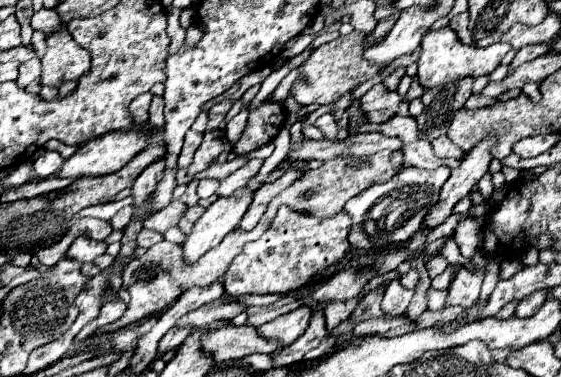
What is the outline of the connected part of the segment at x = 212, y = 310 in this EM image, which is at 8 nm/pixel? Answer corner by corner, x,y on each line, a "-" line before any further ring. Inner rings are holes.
223,293
223,297
219,297
217,301
211,301
203,307
199,307
197,311
191,311
189,315
179,319
179,325
193,325
193,327
205,327
205,325
213,325
217,321
225,321
225,319
233,319
235,315
245,311
245,305
239,303
229,303
229,293

